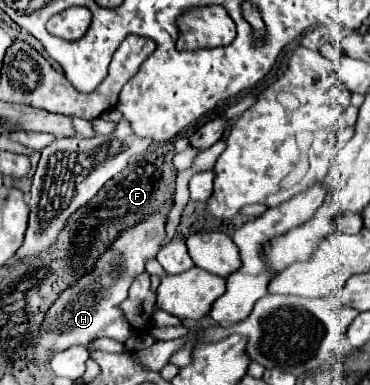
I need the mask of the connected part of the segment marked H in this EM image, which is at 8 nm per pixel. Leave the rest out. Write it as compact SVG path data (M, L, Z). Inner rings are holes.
M160 212L154 214L154 218L146 218L146 222L134 226L134 230L122 232L110 250L106 250L106 254L98 260L96 268L60 294L60 298L46 312L38 346L34 350L36 358L48 358L52 352L70 348L74 344L92 342L96 338L114 338L118 342L126 342L132 336L132 328L126 326L126 320L116 306L126 298L132 280L144 270L146 260L154 258L160 250L160 242L166 236L164 228L166 212Z

